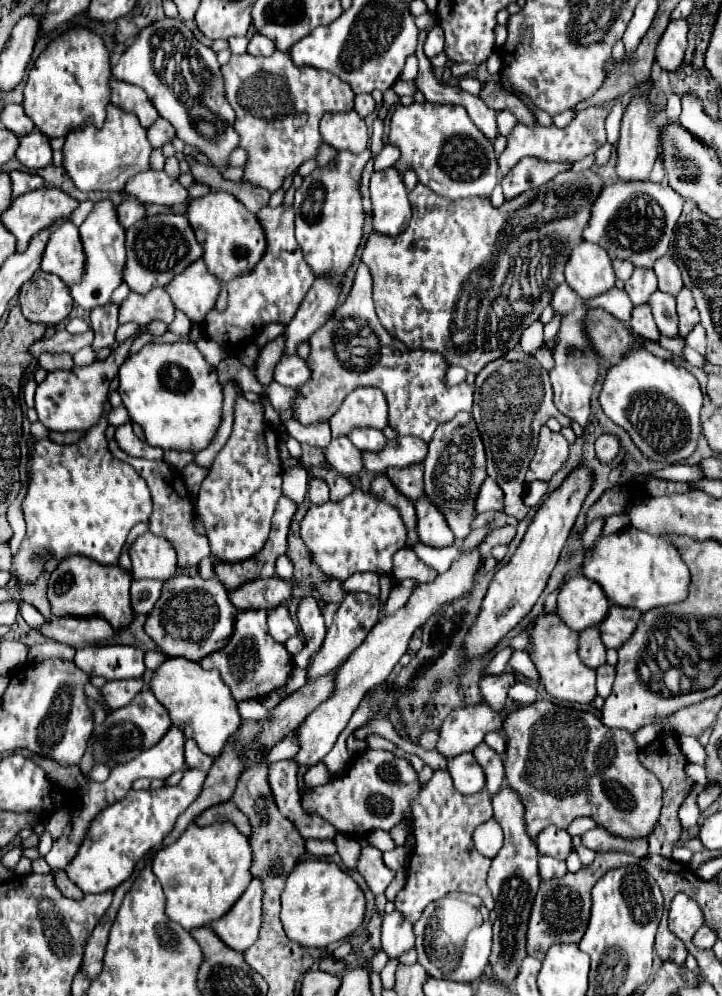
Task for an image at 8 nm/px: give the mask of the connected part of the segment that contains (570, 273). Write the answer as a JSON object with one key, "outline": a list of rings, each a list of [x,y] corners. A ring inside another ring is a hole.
{"outline":[[[582,240],[572,252],[564,268],[566,284],[582,298],[594,298],[614,286],[610,256],[594,242]]]}

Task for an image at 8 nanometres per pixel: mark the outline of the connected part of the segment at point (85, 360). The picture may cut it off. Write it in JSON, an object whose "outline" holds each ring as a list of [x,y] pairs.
{"outline":[[[86,346],[74,354],[74,364],[78,364],[78,366],[92,364],[94,360],[96,360],[96,350],[92,346]]]}

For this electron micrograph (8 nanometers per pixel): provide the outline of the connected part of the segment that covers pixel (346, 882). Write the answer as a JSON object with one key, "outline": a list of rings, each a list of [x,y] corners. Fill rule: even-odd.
{"outline":[[[304,860],[298,862],[286,878],[280,920],[292,942],[298,942],[300,946],[326,948],[328,944],[344,940],[348,934],[356,932],[364,920],[364,910],[364,894],[344,870],[340,870],[334,862]]]}

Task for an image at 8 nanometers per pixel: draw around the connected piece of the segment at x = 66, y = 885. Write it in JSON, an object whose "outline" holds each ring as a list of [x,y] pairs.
{"outline":[[[54,870],[52,876],[54,876],[54,884],[56,884],[56,888],[62,892],[62,896],[72,898],[72,900],[82,900],[84,894],[68,880],[68,876],[64,870]]]}

